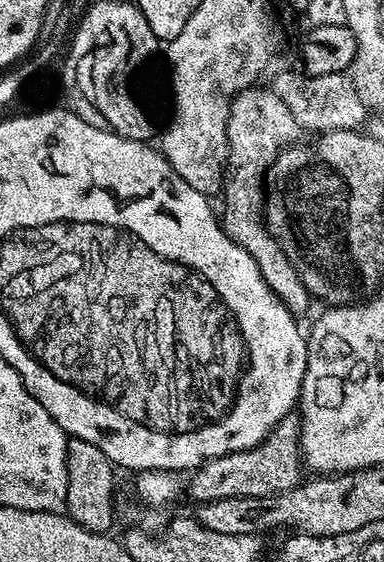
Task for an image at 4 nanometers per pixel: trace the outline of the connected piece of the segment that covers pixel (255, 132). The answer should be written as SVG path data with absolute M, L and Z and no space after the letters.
M249 86L237 92L232 97L232 105L228 107L228 158L226 179L222 184L222 227L235 244L242 246L246 254L254 258L268 291L274 293L293 314L301 314L308 308L310 293L300 281L291 255L281 246L266 223L264 192L266 196L266 173L270 168L270 158L297 143L301 139L302 129L294 114L290 114L286 102L282 102L282 98L278 98L271 87L256 87Z

